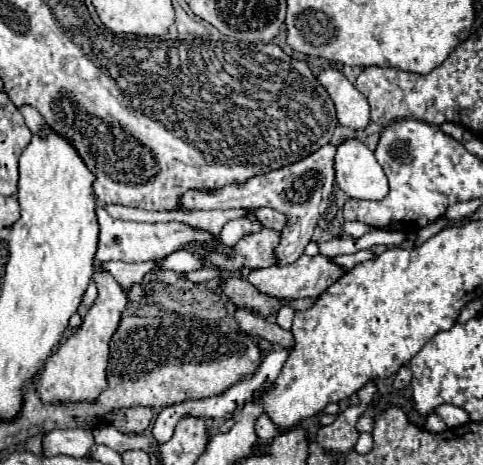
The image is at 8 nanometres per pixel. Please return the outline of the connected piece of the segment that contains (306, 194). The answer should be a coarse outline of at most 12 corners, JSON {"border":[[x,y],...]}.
{"border":[[337,146],[175,210],[269,206],[287,216],[277,266],[303,256],[333,188]]}

